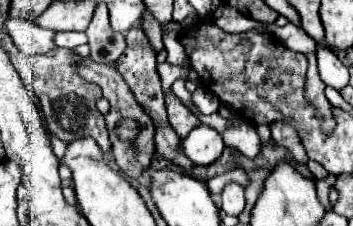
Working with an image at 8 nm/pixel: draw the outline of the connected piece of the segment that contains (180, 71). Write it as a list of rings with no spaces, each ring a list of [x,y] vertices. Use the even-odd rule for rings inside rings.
[[[167,62],[158,63],[157,71],[161,79],[162,89],[164,93],[171,91],[170,87],[176,79],[187,77],[189,69],[189,67],[169,65]]]

